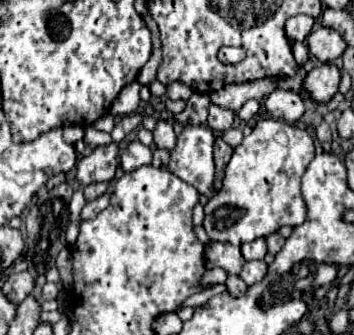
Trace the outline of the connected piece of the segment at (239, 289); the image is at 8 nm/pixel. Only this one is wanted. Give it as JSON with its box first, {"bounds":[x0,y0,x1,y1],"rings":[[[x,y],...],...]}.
{"bounds":[225,275,247,295],"rings":[[[229,275],[227,281],[225,281],[225,285],[227,285],[227,291],[231,295],[243,295],[247,291],[247,283],[239,275]]]}

